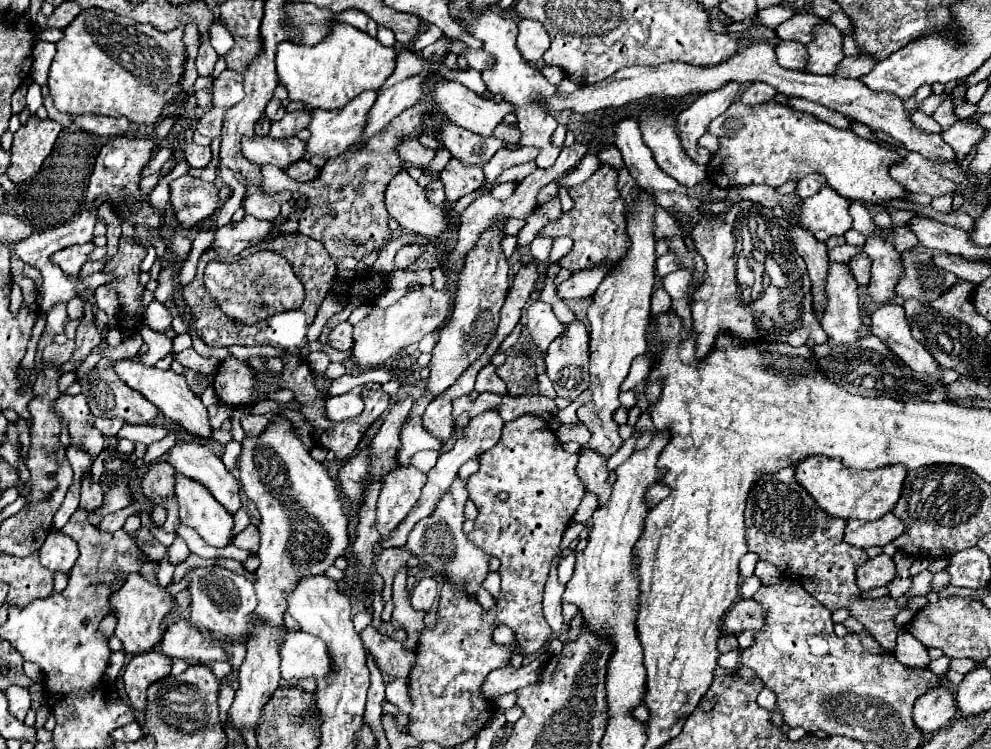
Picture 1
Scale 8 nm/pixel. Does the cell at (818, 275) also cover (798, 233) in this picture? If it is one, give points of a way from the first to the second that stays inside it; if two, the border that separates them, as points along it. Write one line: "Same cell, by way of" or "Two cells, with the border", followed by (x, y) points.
Same cell, by way of (816, 254)

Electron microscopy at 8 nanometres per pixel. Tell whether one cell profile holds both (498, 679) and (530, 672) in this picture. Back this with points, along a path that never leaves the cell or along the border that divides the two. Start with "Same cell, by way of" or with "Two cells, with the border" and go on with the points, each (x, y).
Same cell, by way of (514, 678)

